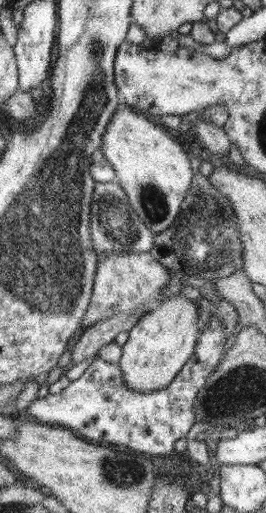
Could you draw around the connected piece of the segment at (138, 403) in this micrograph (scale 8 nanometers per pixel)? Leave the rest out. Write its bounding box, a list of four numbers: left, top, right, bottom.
[27,317,226,459]

